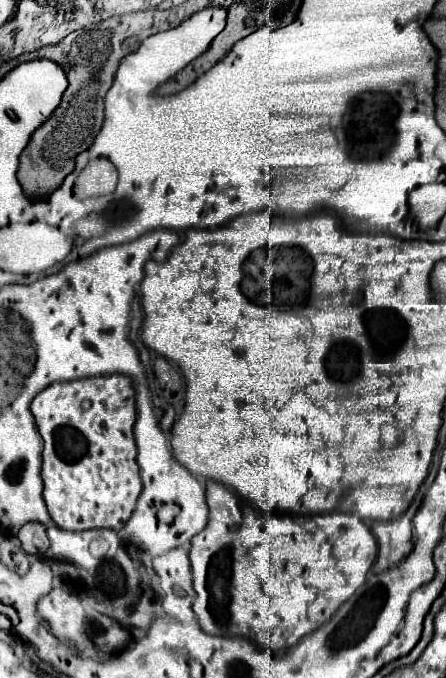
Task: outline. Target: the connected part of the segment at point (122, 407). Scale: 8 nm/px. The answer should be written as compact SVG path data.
M100 375L70 383L52 383L34 397L30 409L44 441L40 475L44 481L44 501L54 523L66 531L120 531L130 519L136 507L136 499L142 491L136 463L136 443L132 435L136 421L132 379L126 375Z

